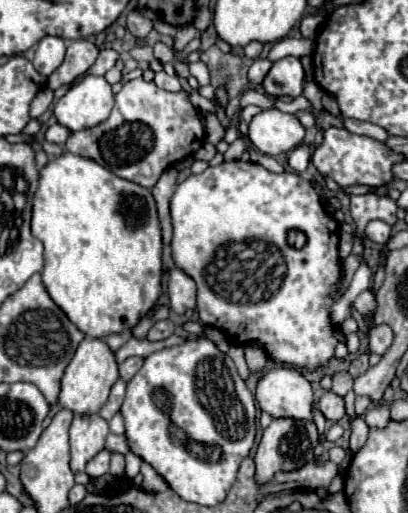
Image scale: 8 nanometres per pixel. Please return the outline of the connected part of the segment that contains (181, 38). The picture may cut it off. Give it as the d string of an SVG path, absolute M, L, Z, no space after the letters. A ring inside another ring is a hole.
M192 24L178 27L174 39L174 50L183 50L186 45L198 35L197 33L196 28Z

